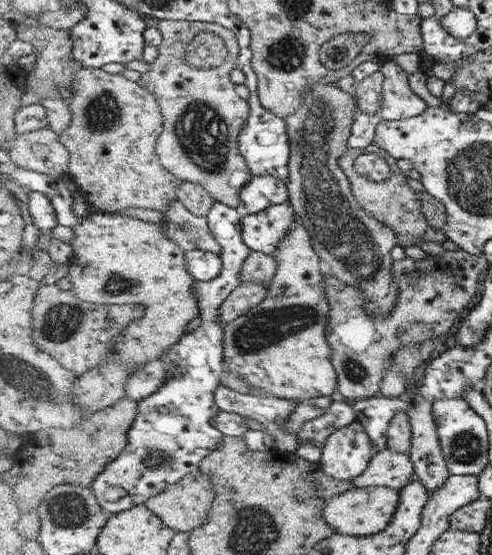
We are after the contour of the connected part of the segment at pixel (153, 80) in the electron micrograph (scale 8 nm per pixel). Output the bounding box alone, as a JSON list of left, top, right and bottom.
[139,20,253,210]

